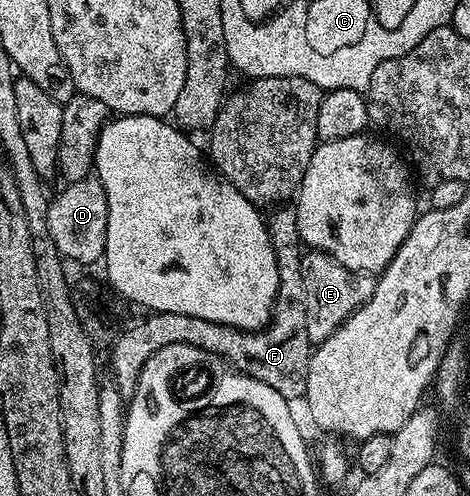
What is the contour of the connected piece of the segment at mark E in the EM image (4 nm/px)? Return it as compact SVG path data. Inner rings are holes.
M309 250L301 257L307 334L310 341L320 342L341 327L342 322L373 296L377 276L367 272L352 272L347 266L335 262L324 252Z

